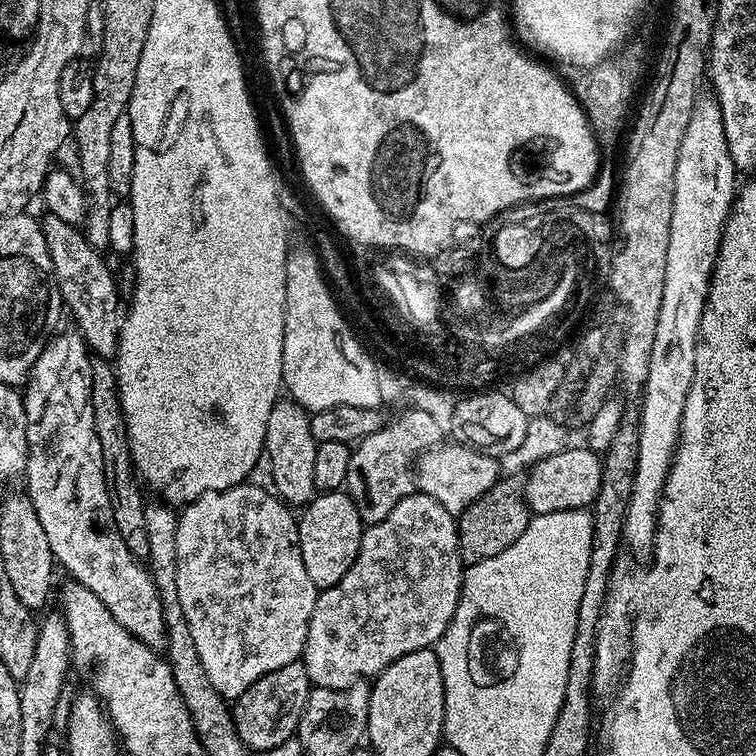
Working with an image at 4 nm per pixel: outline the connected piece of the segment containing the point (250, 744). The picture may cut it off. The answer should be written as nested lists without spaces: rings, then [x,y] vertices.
[[[298,662],[282,666],[282,670],[274,670],[254,686],[241,694],[244,704],[231,705],[232,720],[236,723],[238,738],[242,738],[245,748],[249,753],[259,754],[262,751],[274,750],[282,746],[287,740],[296,736],[296,731],[302,718],[302,710],[306,710],[306,698],[313,690],[313,684],[306,672],[294,672],[298,670]]]

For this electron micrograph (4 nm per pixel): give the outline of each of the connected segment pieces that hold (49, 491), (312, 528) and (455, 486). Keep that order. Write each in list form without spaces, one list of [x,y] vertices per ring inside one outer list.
[[[61,331],[53,335],[45,344],[42,354],[33,366],[30,379],[23,385],[22,395],[26,410],[26,442],[28,443],[28,461],[24,467],[23,479],[28,480],[26,495],[46,530],[50,541],[53,561],[69,572],[75,583],[86,586],[86,590],[96,595],[106,610],[122,622],[122,626],[138,642],[155,650],[164,650],[168,646],[168,631],[162,614],[162,602],[158,590],[152,581],[147,567],[132,553],[121,538],[118,526],[114,526],[112,498],[108,494],[104,463],[102,462],[101,443],[98,442],[94,428],[94,406],[92,405],[92,362],[83,336],[79,331]]]
[[[347,491],[320,492],[299,513],[302,563],[317,590],[332,588],[358,558],[362,534],[366,527]]]
[[[455,442],[441,443],[425,452],[418,461],[418,471],[414,480],[419,491],[426,493],[430,498],[442,502],[446,510],[453,514],[461,514],[468,509],[482,494],[486,494],[501,479],[501,461],[495,456],[489,456],[469,448],[466,444]]]

